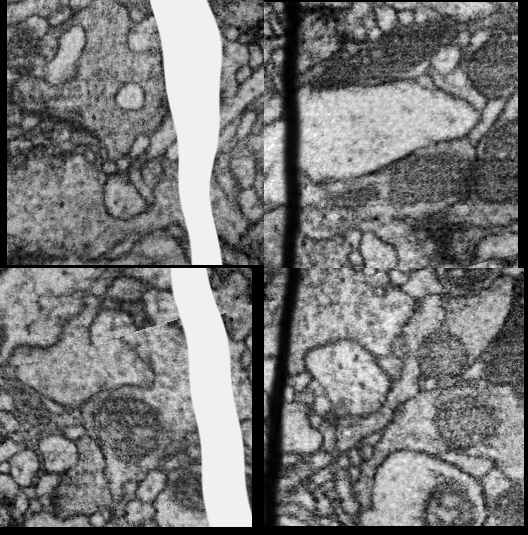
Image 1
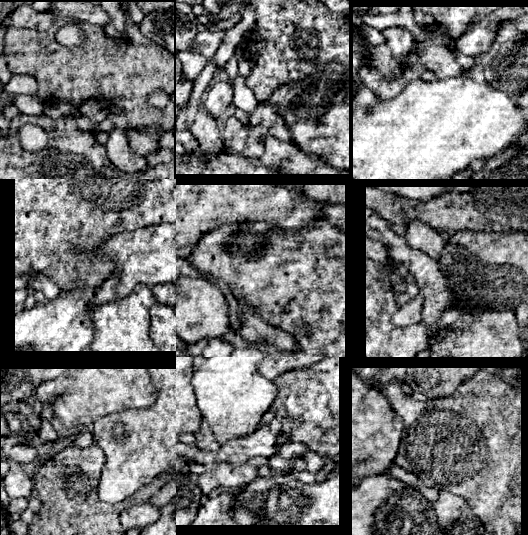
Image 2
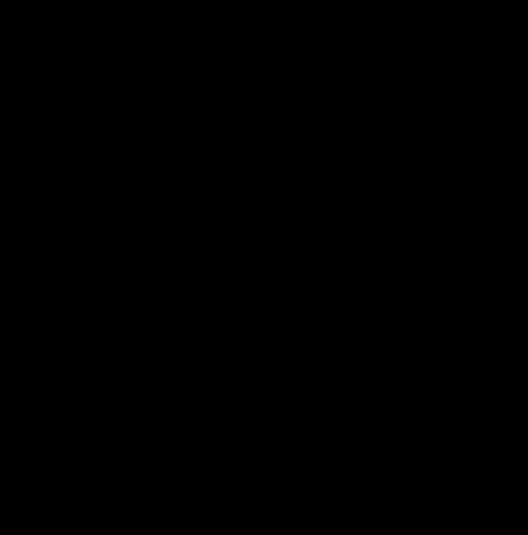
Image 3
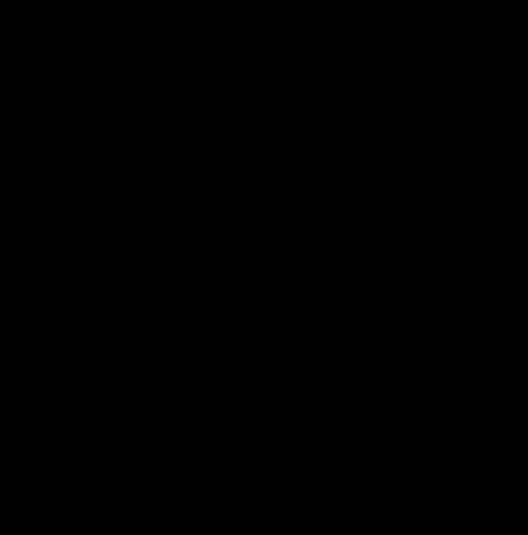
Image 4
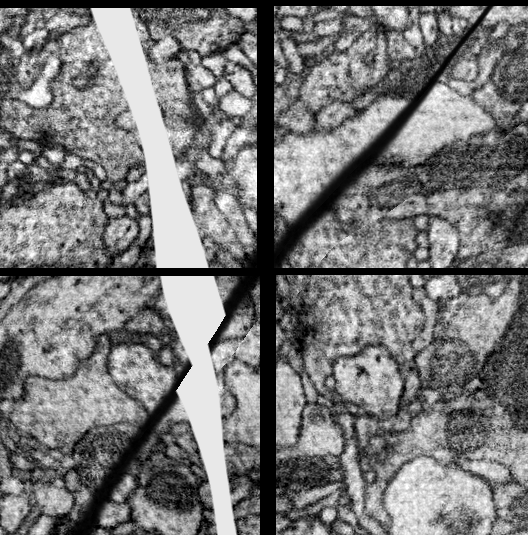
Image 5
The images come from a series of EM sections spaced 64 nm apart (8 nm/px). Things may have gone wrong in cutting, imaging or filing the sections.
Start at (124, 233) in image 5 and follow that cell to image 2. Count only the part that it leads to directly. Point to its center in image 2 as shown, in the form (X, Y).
(119, 151)

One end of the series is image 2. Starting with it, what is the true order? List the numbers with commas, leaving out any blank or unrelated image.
2, 1, 5

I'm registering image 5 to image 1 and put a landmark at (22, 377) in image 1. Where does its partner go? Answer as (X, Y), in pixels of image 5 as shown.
(11, 417)

